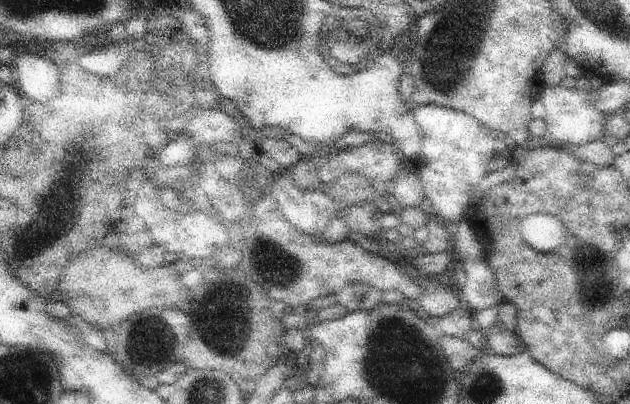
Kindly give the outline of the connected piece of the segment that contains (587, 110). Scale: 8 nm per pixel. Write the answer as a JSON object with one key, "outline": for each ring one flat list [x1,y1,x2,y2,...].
{"outline":[[543,86,539,100,545,106,545,136,543,140,549,144,559,144,561,148,565,148,567,144,575,144,575,146,587,146,591,142,603,140,605,136,605,122,607,118,611,118,609,114,605,114,603,110,599,110,593,104,593,92,589,90,577,90,577,88,561,88,559,86]]}

